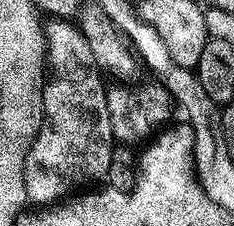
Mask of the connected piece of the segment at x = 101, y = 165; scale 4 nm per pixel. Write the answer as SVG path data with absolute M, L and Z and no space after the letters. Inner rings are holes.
M50 17L44 30L48 74L42 92L43 118L22 163L26 199L36 207L51 206L76 187L104 174L116 149L109 125L108 89L79 24Z

